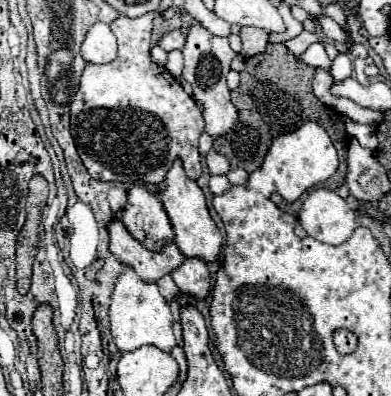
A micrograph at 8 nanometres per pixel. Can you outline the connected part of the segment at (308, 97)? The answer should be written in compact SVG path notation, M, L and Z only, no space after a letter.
M268 44L266 52L248 58L244 72L240 72L240 86L232 90L234 106L240 112L238 124L234 124L234 128L226 136L214 140L214 150L226 156L232 168L244 168L248 172L254 172L260 168L276 136L294 132L302 126L302 122L312 120L326 128L338 152L346 152L348 132L340 122L340 116L314 96L314 74L316 68L298 62L296 56L286 50L284 44Z

